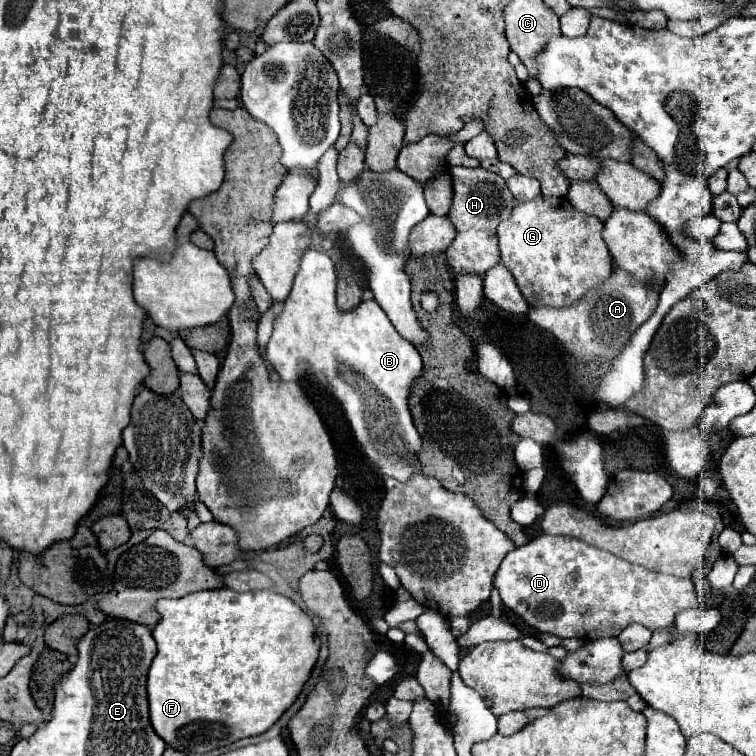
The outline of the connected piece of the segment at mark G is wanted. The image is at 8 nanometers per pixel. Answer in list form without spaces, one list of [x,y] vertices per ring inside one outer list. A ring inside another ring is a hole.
[[[540,196],[514,206],[510,218],[498,226],[500,254],[532,308],[570,306],[612,274],[612,256],[602,240],[602,228],[596,216],[574,210],[566,198]]]

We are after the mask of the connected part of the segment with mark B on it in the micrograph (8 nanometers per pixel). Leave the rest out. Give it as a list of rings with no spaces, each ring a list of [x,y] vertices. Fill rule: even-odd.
[[[314,248],[304,252],[300,270],[294,278],[292,292],[286,298],[282,314],[274,320],[274,332],[266,348],[266,358],[284,382],[296,382],[304,376],[314,376],[322,382],[322,386],[340,402],[362,452],[382,476],[392,476],[404,482],[418,472],[416,456],[422,446],[422,440],[412,422],[408,396],[414,382],[422,376],[420,352],[396,332],[396,328],[392,326],[380,304],[376,304],[376,300],[360,302],[358,308],[352,308],[350,312],[338,310],[336,270],[328,254]]]

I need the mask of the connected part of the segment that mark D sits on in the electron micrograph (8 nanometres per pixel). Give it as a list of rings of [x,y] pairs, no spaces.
[[[540,534],[530,544],[512,550],[500,564],[494,576],[494,588],[500,592],[502,604],[516,612],[528,626],[554,634],[558,638],[594,640],[618,636],[630,624],[642,624],[648,630],[672,630],[674,616],[686,608],[698,608],[700,600],[692,580],[682,580],[662,572],[634,566],[612,552],[590,546],[578,538]]]

